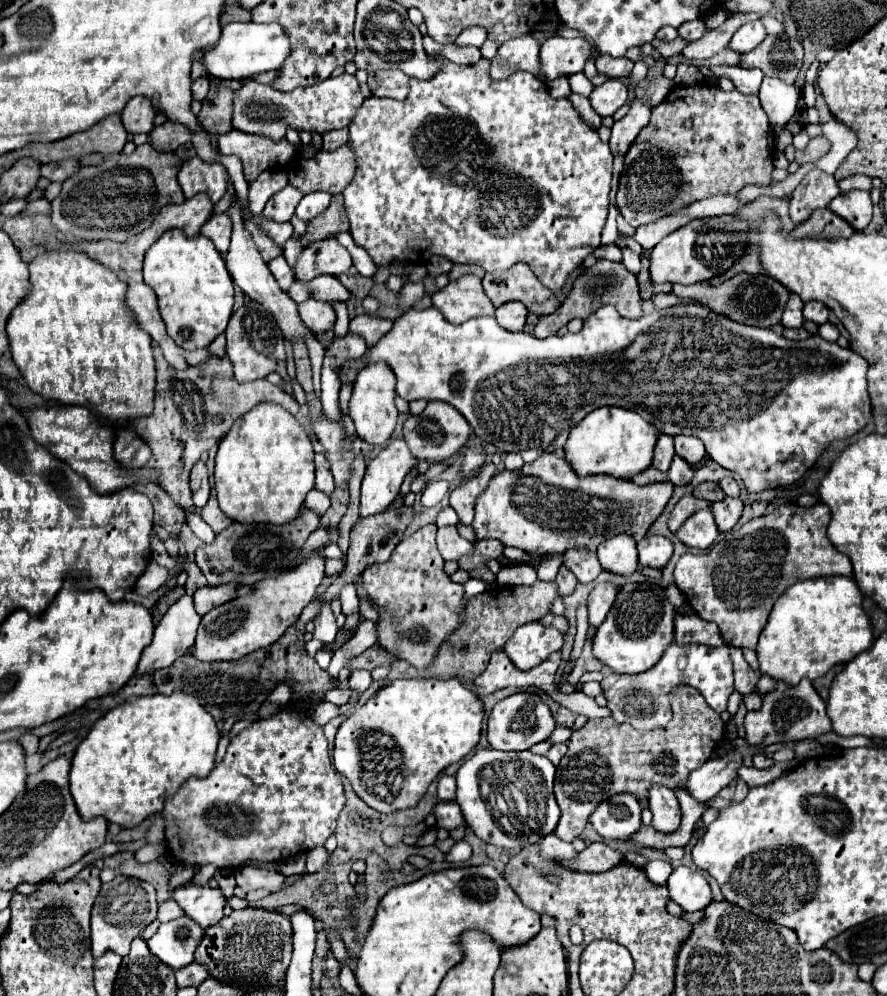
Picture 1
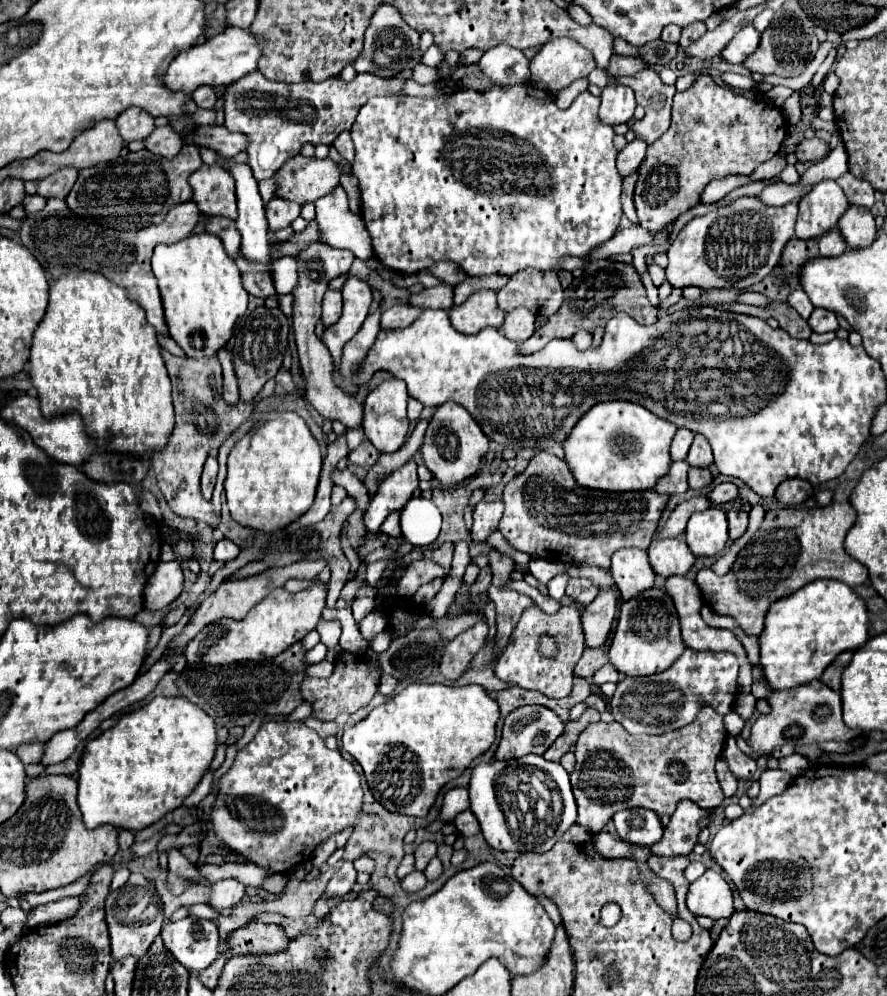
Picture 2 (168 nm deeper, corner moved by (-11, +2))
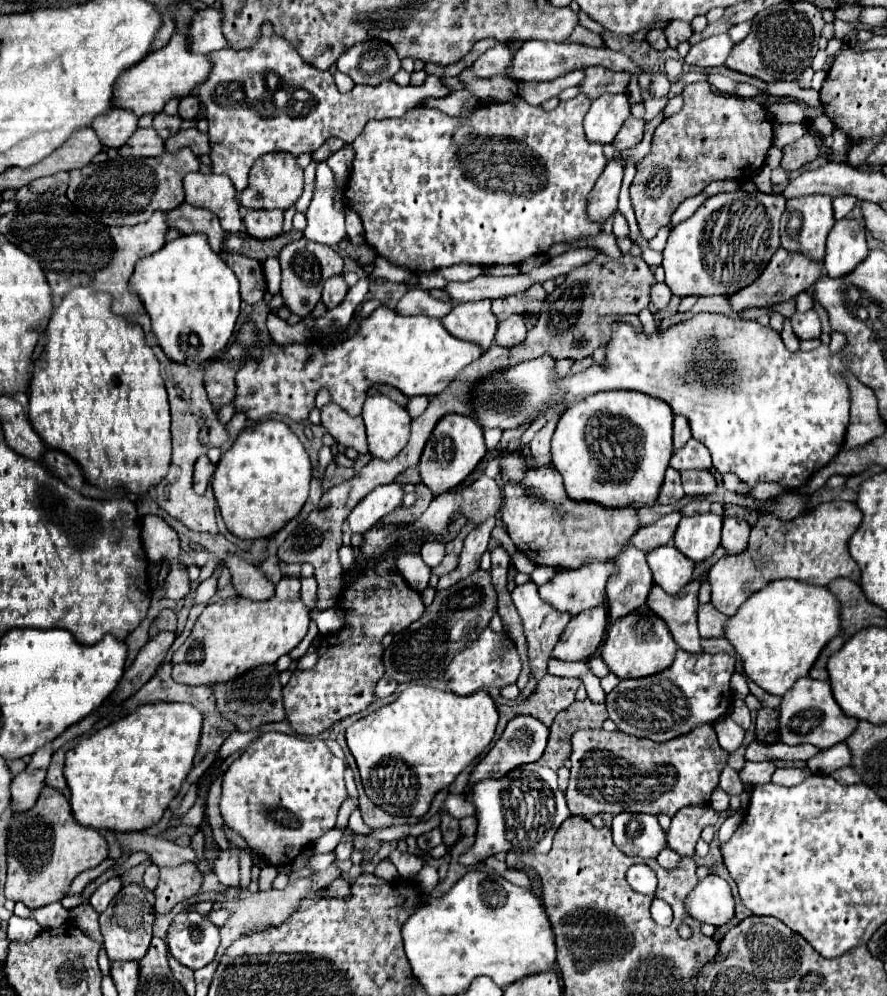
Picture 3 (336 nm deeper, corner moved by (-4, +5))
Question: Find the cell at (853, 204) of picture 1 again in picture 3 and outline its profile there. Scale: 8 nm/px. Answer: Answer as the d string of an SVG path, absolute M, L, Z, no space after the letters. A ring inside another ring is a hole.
M857 219L835 221L827 237L825 253L825 273L833 277L847 275L857 267L869 253L865 227Z

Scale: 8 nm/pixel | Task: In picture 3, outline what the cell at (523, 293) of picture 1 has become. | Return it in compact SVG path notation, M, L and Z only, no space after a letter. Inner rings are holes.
M533 283L527 291L509 295L505 299L493 299L493 313L499 321L507 319L513 313L540 313L541 305L545 303L547 293L541 283Z

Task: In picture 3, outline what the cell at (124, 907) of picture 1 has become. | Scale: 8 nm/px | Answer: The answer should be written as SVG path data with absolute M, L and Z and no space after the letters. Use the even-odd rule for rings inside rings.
M127 883L115 895L113 903L109 903L107 911L99 915L103 947L111 961L139 961L151 943L151 929L153 929L155 911L153 905L145 897L145 889L137 883Z

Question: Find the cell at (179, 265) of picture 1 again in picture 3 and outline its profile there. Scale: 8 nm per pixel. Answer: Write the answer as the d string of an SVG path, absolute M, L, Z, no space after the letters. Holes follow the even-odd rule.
M181 235L179 239L165 243L163 249L143 257L135 267L131 287L141 297L151 317L153 333L157 335L159 345L165 351L165 355L169 355L169 359L177 363L199 365L211 359L217 351L221 351L227 345L239 315L239 279L227 267L227 263L209 247L205 235Z

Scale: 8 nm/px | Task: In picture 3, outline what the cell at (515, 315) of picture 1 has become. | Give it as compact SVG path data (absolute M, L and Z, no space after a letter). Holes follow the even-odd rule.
M511 315L509 319L501 321L495 333L495 343L501 347L515 347L525 341L527 329L523 315Z

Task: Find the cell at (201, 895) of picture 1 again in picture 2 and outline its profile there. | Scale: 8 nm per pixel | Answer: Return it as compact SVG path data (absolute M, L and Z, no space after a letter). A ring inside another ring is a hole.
M222 880L222 882L212 884L210 906L218 912L224 912L226 908L232 908L242 898L244 898L244 884L238 882L238 880Z

